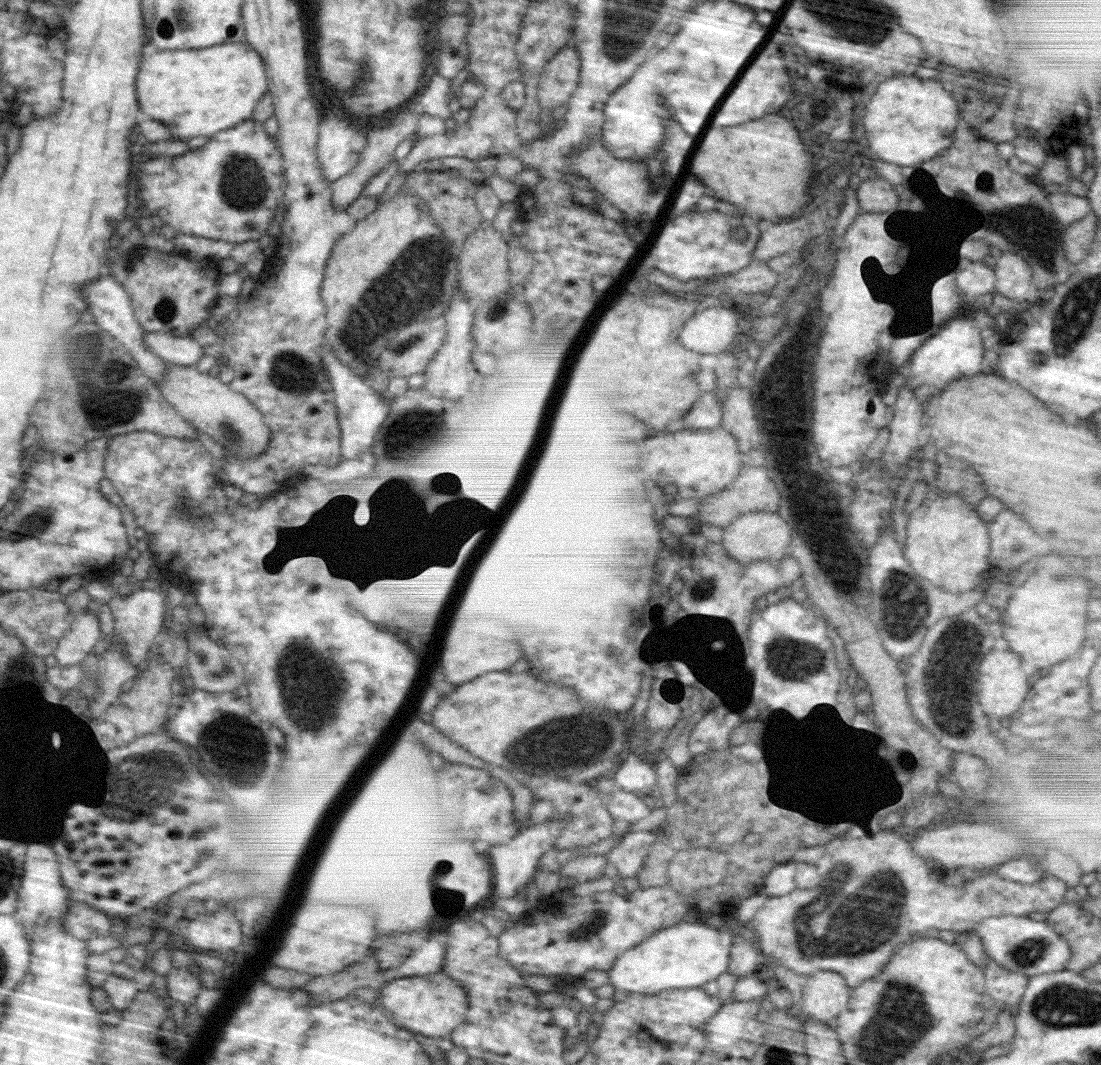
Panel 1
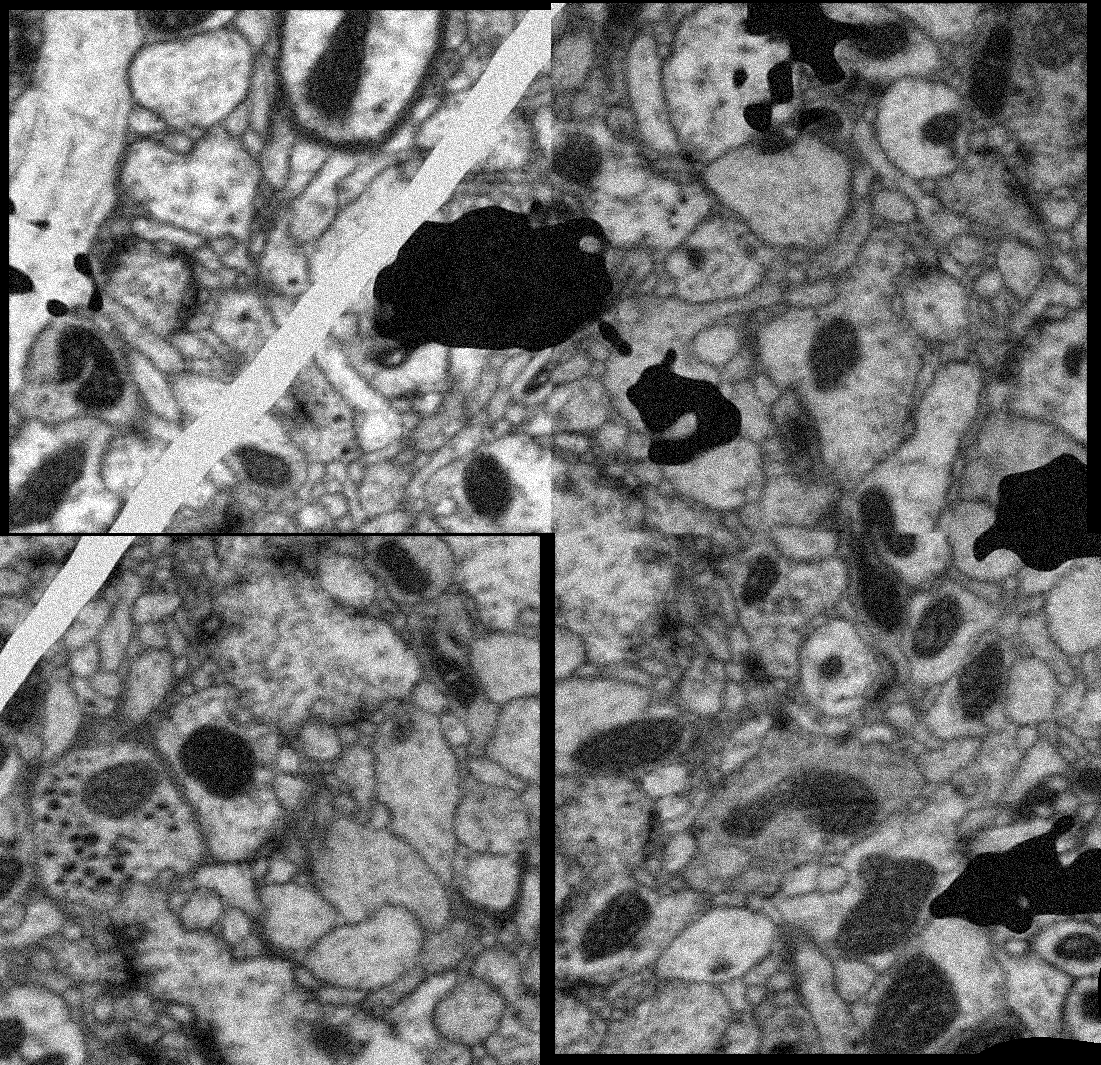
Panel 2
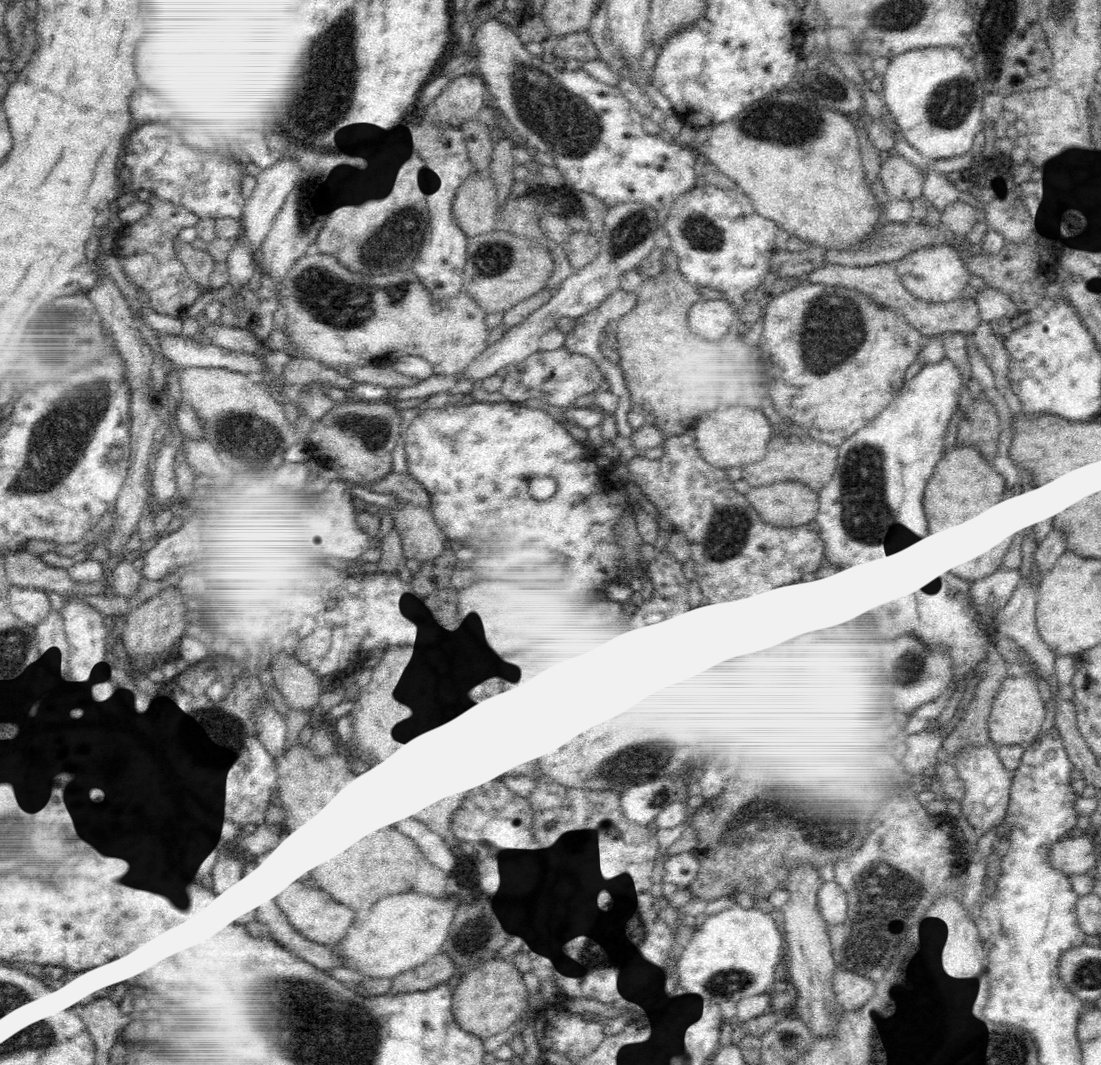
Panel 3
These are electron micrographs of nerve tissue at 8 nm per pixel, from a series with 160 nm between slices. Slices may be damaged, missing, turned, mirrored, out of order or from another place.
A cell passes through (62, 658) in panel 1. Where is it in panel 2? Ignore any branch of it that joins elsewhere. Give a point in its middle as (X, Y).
(91, 618)

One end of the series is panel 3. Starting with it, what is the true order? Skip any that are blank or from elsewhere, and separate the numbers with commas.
3, 2, 1

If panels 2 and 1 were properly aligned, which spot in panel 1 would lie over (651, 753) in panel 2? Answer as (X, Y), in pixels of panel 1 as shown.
(609, 739)

